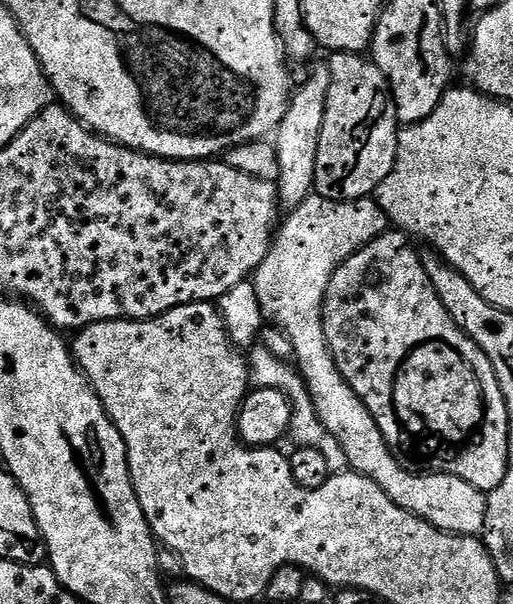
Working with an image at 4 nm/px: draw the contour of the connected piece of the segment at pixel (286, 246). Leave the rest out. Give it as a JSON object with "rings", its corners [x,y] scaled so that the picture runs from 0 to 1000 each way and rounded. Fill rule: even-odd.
{"rings":[[[614,320],[602,323],[583,343],[571,344],[559,356],[565,358],[559,363],[556,358],[540,377],[534,401],[526,404],[522,425],[515,425],[515,432],[497,445],[491,467],[481,465],[460,472],[460,478],[444,478],[444,485],[437,485],[433,493],[423,497],[421,507],[431,515],[433,526],[441,530],[441,546],[448,550],[448,561],[456,566],[456,573],[466,578],[487,578],[505,566],[511,522],[522,533],[536,535],[565,560],[565,575],[573,579],[571,599],[589,619],[589,629],[596,632],[596,642],[608,657],[608,671],[632,710],[639,710],[639,717],[647,717],[647,724],[663,730],[663,743],[671,743],[676,775],[692,786],[708,786],[733,796],[733,803],[741,803],[741,810],[749,810],[749,816],[756,816],[756,823],[766,833],[780,836],[780,843],[834,863],[844,873],[856,873],[860,879],[875,879],[879,886],[938,887],[947,854],[943,815],[912,803],[912,796],[897,796],[897,790],[887,786],[809,783],[797,772],[782,773],[774,757],[768,755],[774,752],[749,730],[725,684],[717,684],[710,664],[694,657],[678,631],[671,631],[671,624],[655,611],[655,598],[647,591],[632,553],[628,503],[635,498],[639,472],[649,469],[651,457],[669,447],[671,439],[704,409],[741,392],[762,374],[749,346],[741,346],[737,331],[729,326],[634,329],[630,323]]]}

